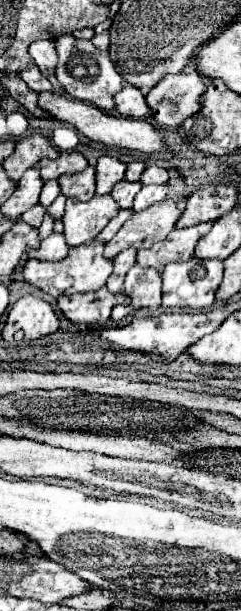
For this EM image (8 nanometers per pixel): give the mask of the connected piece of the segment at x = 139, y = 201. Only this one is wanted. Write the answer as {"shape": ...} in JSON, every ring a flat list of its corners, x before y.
{"shape":[[143,185,143,189,137,193,133,211,143,211,153,203,159,203,167,197,167,185]]}

